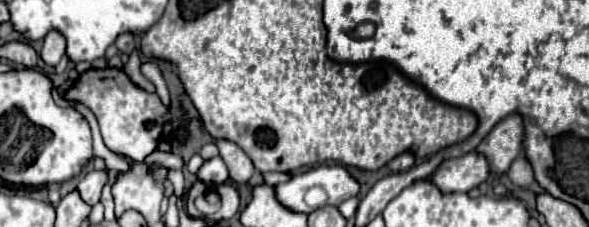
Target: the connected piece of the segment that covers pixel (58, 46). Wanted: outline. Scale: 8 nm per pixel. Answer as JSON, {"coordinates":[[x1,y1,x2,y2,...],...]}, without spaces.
{"coordinates":[[51,31,43,41,43,49,41,49,39,57,47,65,55,67,63,55,65,55,65,39,61,39,61,35,57,35,57,31]]}

